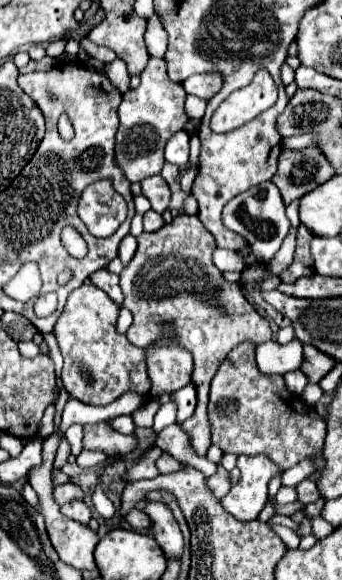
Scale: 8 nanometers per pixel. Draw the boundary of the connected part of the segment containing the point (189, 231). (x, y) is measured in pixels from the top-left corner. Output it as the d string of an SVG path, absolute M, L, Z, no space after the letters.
M178 215L170 225L164 225L162 229L154 233L142 233L138 237L138 249L132 261L124 267L120 273L120 287L124 293L124 307L134 315L134 323L130 325L126 337L140 347L146 347L154 343L164 333L164 323L170 323L174 327L178 345L188 349L194 357L194 373L192 381L198 389L198 407L194 415L180 423L182 431L188 433L190 445L198 457L206 457L210 441L210 423L208 423L208 402L212 377L216 375L220 363L226 359L230 349L234 349L242 341L252 341L256 345L268 341L272 337L268 321L256 313L256 309L248 303L248 299L242 293L242 283L228 283L222 277L222 271L212 263L212 253L216 249L216 241L208 231L204 231L204 225L196 215Z

